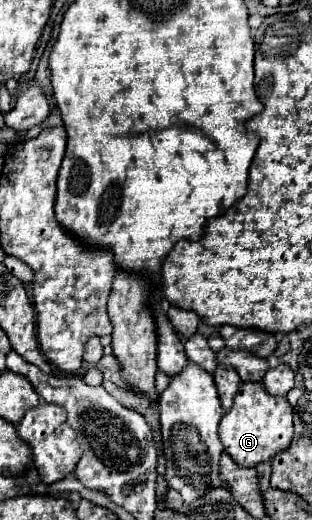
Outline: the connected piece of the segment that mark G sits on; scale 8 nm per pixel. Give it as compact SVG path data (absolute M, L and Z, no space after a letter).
M246 382L236 394L232 410L220 422L220 442L224 450L240 466L256 466L272 460L280 450L286 450L292 442L292 406L284 396L270 396L262 384Z

